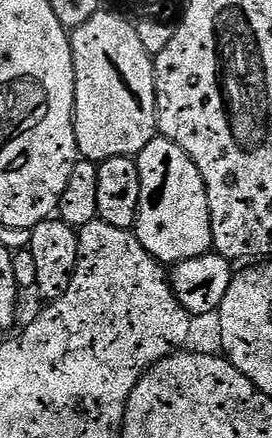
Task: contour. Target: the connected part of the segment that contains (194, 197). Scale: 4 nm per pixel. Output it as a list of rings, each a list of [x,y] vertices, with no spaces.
[[[160,135],[135,157],[140,179],[140,205],[135,234],[140,244],[165,265],[181,263],[212,250],[210,203],[198,166],[169,138]]]

